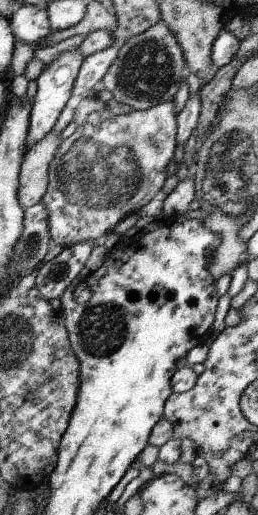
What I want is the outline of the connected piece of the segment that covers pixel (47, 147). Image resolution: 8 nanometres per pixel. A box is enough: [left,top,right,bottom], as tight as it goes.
[19,133,61,210]

